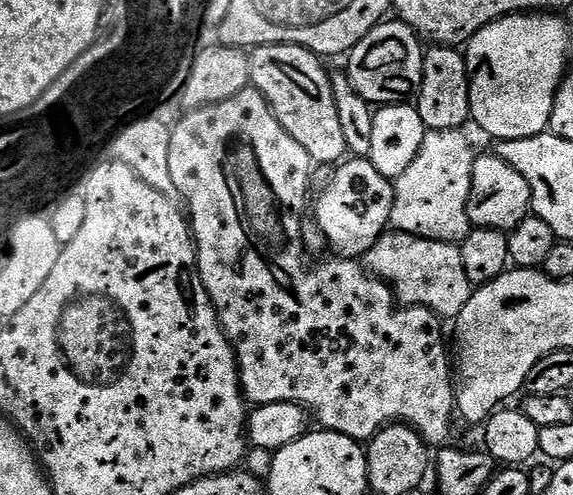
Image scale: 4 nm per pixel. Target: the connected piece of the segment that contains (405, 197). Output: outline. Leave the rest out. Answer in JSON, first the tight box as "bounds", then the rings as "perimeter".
{"bounds":[391,130,477,244],"perimeter":[[[430,130],[423,138],[413,164],[394,183],[391,226],[398,233],[456,244],[471,233],[468,200],[477,156],[465,135],[463,130]]]}

